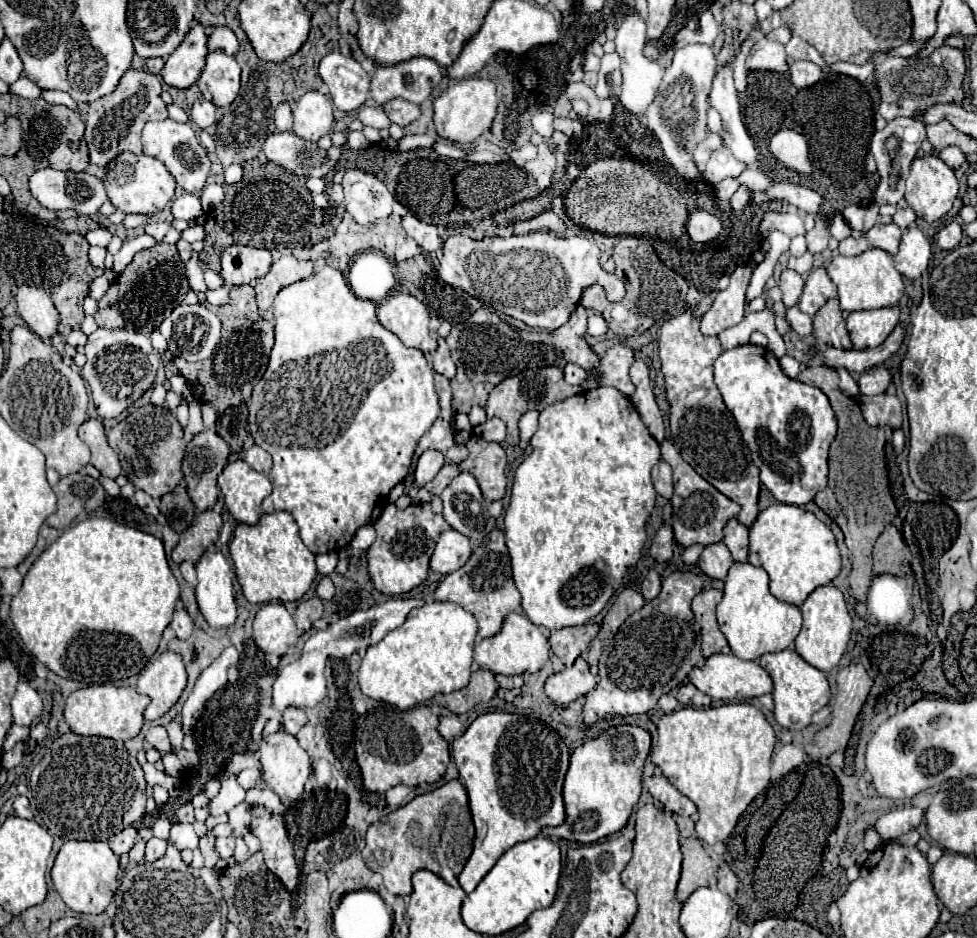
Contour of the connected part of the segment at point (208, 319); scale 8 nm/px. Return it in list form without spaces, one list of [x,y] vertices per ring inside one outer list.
[[[181,304],[159,326],[169,342],[173,356],[183,356],[189,362],[199,362],[211,356],[219,342],[219,318],[201,304]]]

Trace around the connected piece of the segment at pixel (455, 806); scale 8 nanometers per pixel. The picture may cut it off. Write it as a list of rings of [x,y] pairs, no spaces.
[[[451,780],[433,792],[415,796],[409,804],[387,814],[379,822],[381,832],[367,832],[363,858],[373,872],[383,876],[385,888],[391,894],[407,896],[411,892],[411,876],[423,868],[431,870],[449,885],[459,886],[458,876],[473,852],[475,838],[467,792],[459,780]]]

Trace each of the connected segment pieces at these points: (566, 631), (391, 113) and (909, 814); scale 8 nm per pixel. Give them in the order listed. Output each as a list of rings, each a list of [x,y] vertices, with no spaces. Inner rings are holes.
[[[587,622],[573,628],[561,628],[549,636],[549,644],[551,644],[551,650],[565,662],[565,666],[571,666],[577,656],[587,652],[597,632],[599,632],[599,626],[595,622]]]
[[[391,100],[391,104],[385,104],[383,110],[389,116],[389,120],[399,126],[407,126],[421,116],[419,104],[413,104],[409,100]]]
[[[903,806],[887,812],[881,816],[875,824],[875,830],[883,840],[893,840],[895,836],[901,836],[913,828],[917,828],[925,818],[925,810],[917,806]]]

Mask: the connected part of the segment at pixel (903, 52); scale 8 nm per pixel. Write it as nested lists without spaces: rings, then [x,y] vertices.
[[[905,42],[905,44],[901,44],[897,48],[891,48],[891,50],[885,50],[881,54],[883,56],[913,56],[923,46],[925,46],[925,42]]]

